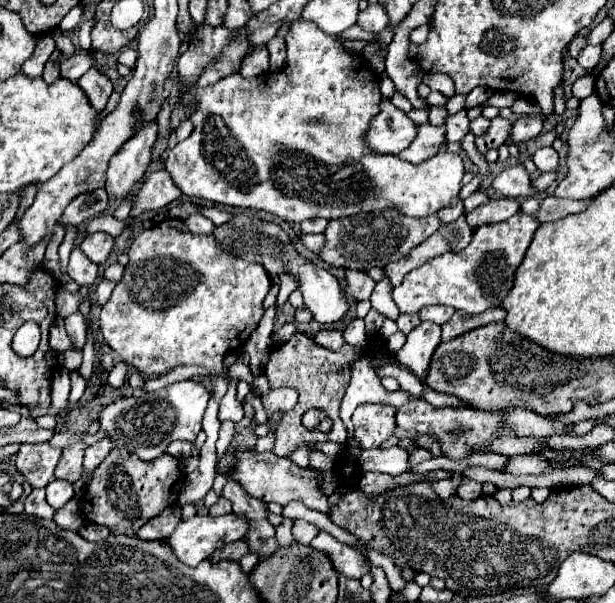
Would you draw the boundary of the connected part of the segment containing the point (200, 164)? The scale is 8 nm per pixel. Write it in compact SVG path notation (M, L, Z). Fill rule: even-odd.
M296 20L296 24L292 24L288 28L288 34L285 38L286 44L286 68L282 72L274 72L274 74L264 74L264 76L256 76L256 78L242 78L238 72L232 76L226 76L224 80L216 82L214 86L208 88L200 88L200 96L196 96L196 100L200 100L200 108L190 116L190 120L194 122L194 132L182 140L180 144L176 144L168 158L164 160L166 170L172 178L172 182L180 188L180 192L188 198L198 198L198 200L208 200L208 202L216 202L216 204L226 204L238 210L264 210L270 212L286 222L302 222L306 218L326 218L326 220L334 220L340 216L352 216L360 210L366 212L374 212L374 210L384 210L386 206L396 206L400 208L404 214L408 216L428 216L428 214L436 214L440 208L448 206L450 200L458 198L460 194L460 180L464 176L464 164L462 158L458 154L452 152L438 152L434 158L424 160L420 164L410 164L398 156L382 156L376 154L368 148L364 134L370 128L370 120L380 112L380 76L376 76L376 72L370 68L370 64L360 56L352 56L348 54L342 44L340 44L340 36L338 34L326 34L322 32L314 22L310 20Z

